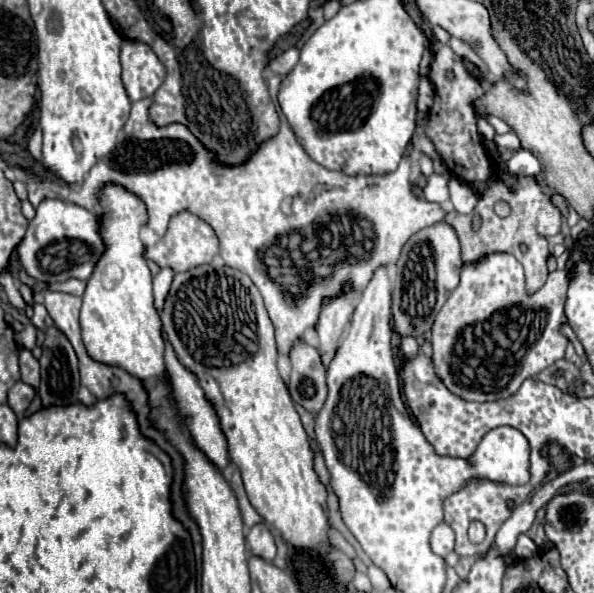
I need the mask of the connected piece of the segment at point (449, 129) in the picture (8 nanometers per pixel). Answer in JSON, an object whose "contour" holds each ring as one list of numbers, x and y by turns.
{"contour":[[437,46,429,70,429,80,435,86,435,108,429,110,425,136,433,142,445,166,459,170,459,178,467,182,491,180,493,168,489,164,489,156,485,154,483,144,479,142,477,118,473,114,473,100,479,98,483,92,481,84,467,72,463,60,449,46]]}

